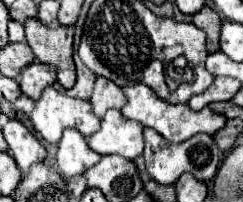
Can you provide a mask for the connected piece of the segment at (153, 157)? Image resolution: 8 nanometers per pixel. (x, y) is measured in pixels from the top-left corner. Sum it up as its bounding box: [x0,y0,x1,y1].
[145,128,219,184]

